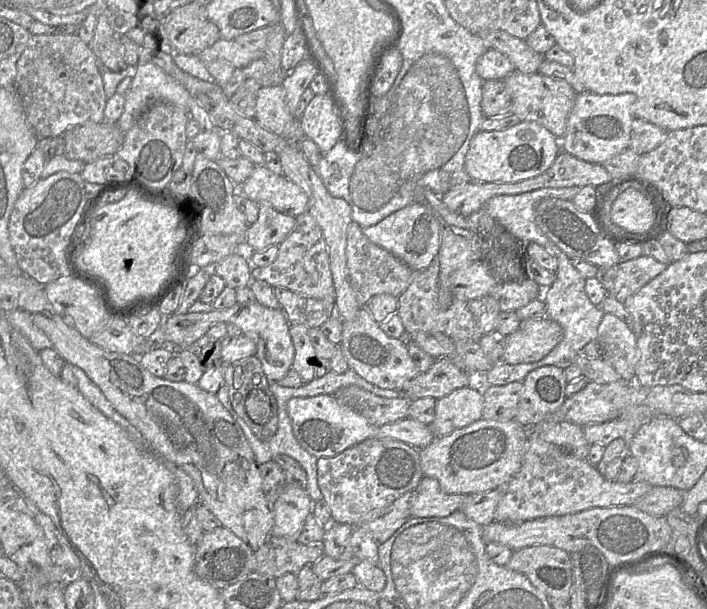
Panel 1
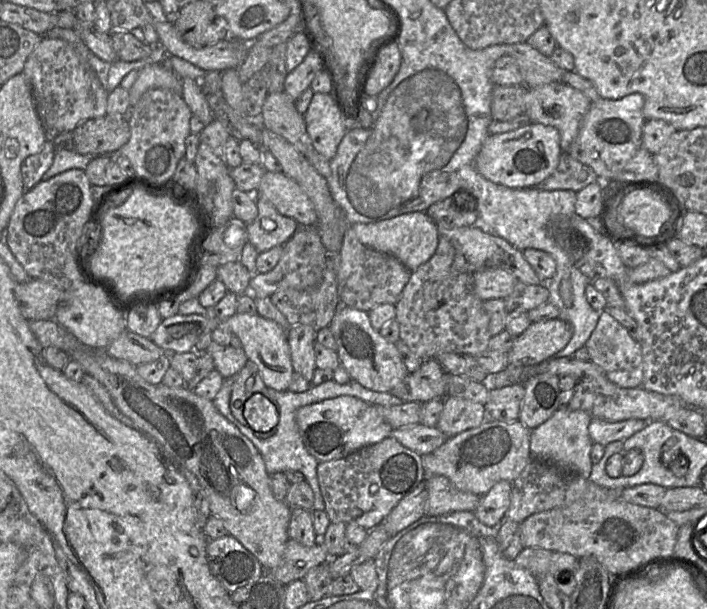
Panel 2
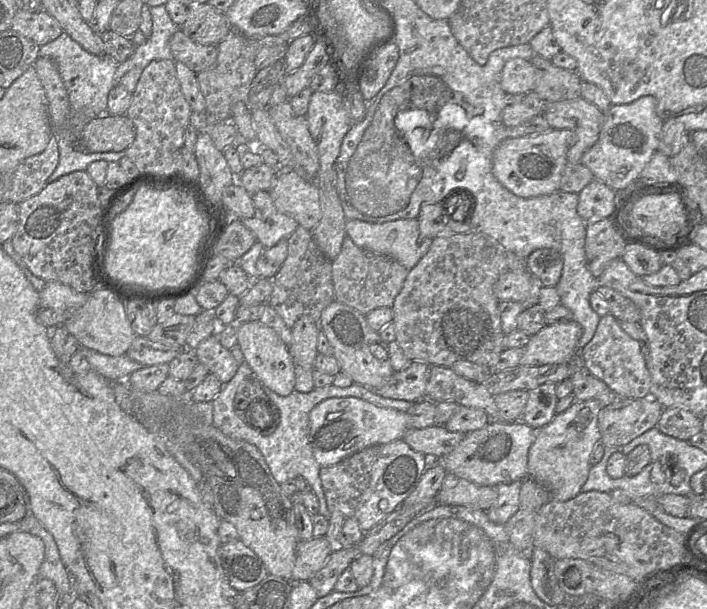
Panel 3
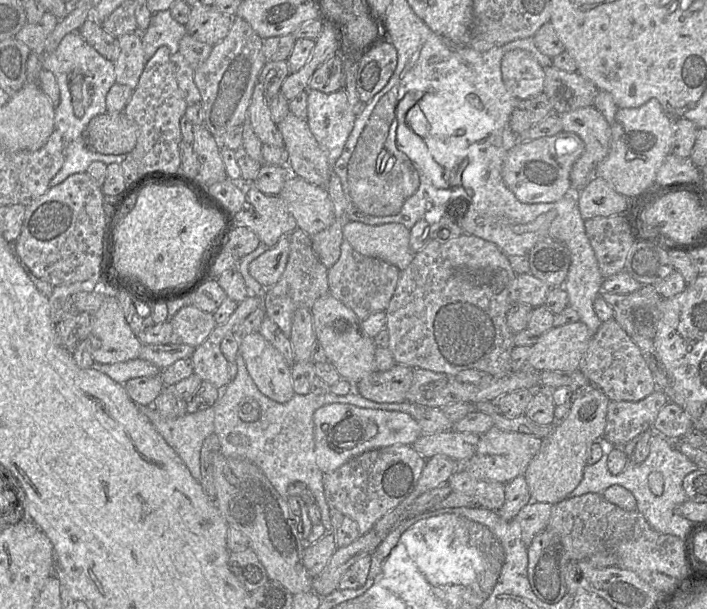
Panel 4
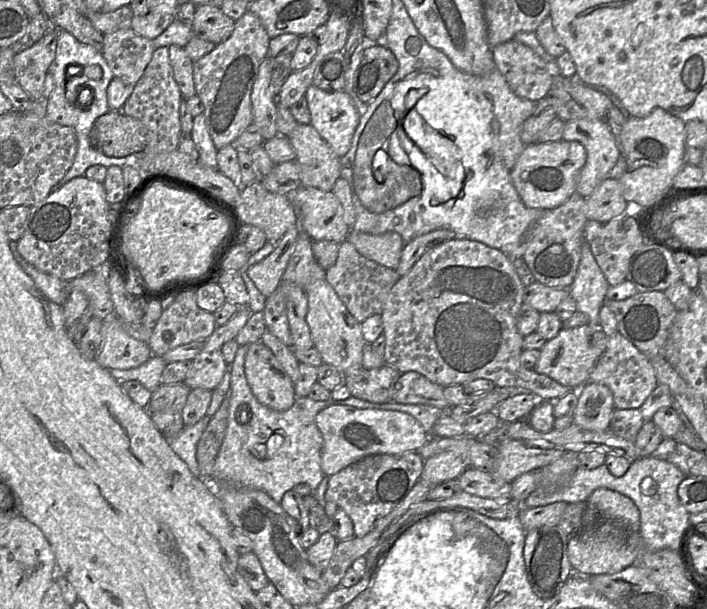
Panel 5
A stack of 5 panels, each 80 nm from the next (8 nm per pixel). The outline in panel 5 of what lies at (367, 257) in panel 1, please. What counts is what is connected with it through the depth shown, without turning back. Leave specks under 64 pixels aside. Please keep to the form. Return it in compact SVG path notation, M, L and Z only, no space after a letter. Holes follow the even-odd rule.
M347 239L339 244L335 264L325 271L326 281L359 323L371 315L381 314L391 288L400 277L396 269L387 268L361 255Z

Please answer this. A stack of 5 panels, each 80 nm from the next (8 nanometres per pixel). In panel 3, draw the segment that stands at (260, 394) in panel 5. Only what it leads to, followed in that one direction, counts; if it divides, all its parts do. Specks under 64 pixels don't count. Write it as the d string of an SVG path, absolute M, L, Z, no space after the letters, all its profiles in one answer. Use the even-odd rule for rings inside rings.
M260 320L236 325L237 342L244 355L244 360L251 368L253 375L267 389L280 396L288 396L294 390L295 364L288 347L278 334Z

